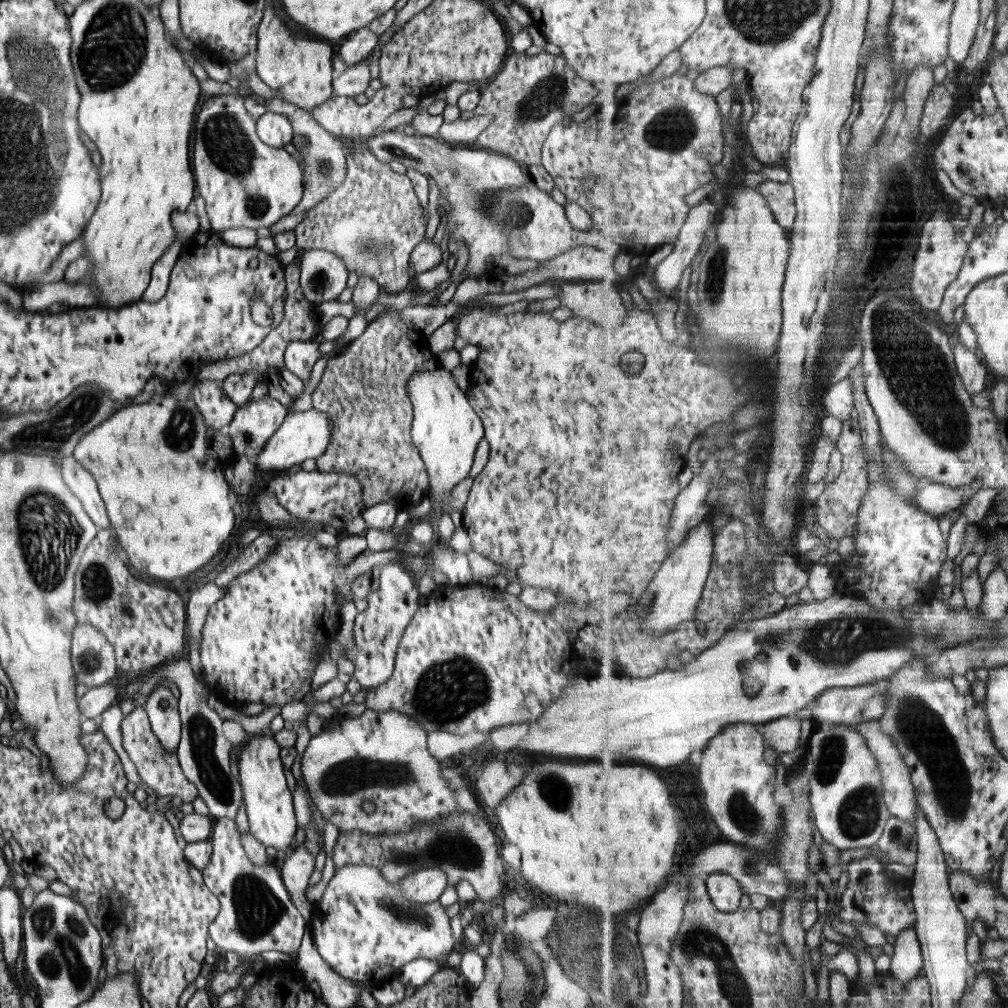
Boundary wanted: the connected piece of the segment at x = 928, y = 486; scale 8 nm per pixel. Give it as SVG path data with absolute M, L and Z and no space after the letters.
M924 477L920 481L918 504L922 509L935 515L946 514L952 510L962 509L972 493L970 487L954 488L948 484L940 484Z

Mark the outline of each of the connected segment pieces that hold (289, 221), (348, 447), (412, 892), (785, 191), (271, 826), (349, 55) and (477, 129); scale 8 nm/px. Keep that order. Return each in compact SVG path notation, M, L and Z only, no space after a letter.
M268 97L264 100L265 110L283 115L294 128L295 138L299 136L306 136L308 138L308 145L304 149L299 150L302 152L304 159L299 160L303 172L303 195L300 203L292 209L290 214L284 216L276 224L270 226L271 234L276 234L278 231L288 231L298 226L306 212L312 210L316 204L324 200L328 194L332 193L334 189L339 188L346 177L346 152L348 152L349 139L337 137L326 129L322 128L320 124L316 123L315 118L312 117L311 112L301 110L294 107L291 103L283 102L278 97Z
M386 308L376 321L367 326L365 331L350 342L350 348L332 353L328 356L328 363L322 378L312 393L312 406L314 409L326 412L332 423L332 436L330 444L316 459L318 471L323 473L346 472L352 474L364 488L362 502L366 507L378 504L394 504L398 512L409 511L429 494L430 478L426 472L424 460L411 438L413 421L413 406L409 399L407 382L416 372L434 370L439 361L430 350L428 336L416 336L416 344L410 346L406 340L406 326L400 321L400 311Z
M440 868L419 870L408 874L400 881L400 890L404 898L418 904L438 901L446 887L448 887L446 874Z
M768 180L760 185L759 192L768 196L768 202L774 208L779 221L786 228L794 228L799 215L798 194L794 184Z
M254 734L248 737L244 748L238 750L238 780L251 834L265 847L272 846L277 851L286 849L294 843L298 828L292 792L286 785L284 766L280 760L281 749L282 747L274 740L274 735Z
M369 27L360 28L342 42L338 54L348 67L356 65L370 56L379 42L378 37Z
M481 115L470 120L457 119L454 122L443 122L435 137L446 144L472 145L492 120L492 115Z

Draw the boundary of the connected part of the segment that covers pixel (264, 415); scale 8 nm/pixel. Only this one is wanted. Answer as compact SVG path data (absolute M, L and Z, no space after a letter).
M268 394L238 407L228 424L234 456L244 455L251 463L256 463L264 445L280 428L286 415L287 407Z

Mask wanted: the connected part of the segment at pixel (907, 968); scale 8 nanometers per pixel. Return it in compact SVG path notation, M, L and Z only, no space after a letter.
M916 927L908 928L897 936L890 970L898 976L898 980L910 982L920 976L927 963L923 946Z

